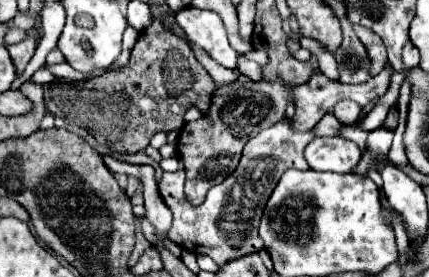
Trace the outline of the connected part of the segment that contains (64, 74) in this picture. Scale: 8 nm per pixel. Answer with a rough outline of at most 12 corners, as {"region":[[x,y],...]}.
{"region":[[69,64],[47,66],[57,78],[71,82],[97,76],[97,74],[79,74]]}

